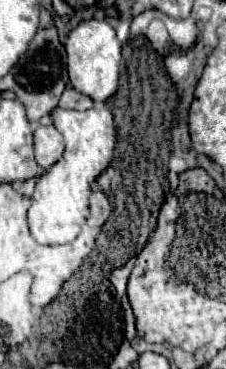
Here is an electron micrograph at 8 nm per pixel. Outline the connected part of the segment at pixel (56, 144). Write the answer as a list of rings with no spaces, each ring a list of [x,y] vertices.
[[[38,126],[34,130],[34,148],[36,148],[36,162],[48,170],[62,158],[64,154],[64,138],[54,126]]]

